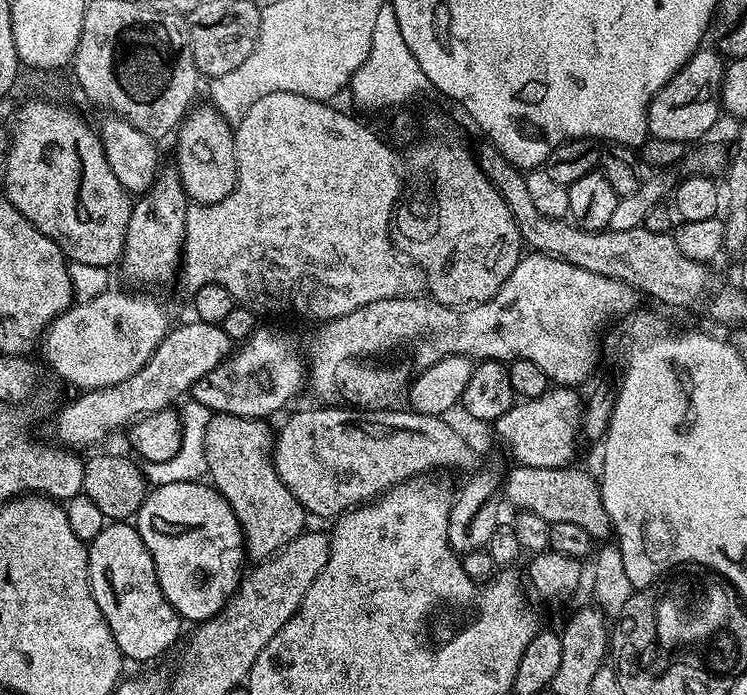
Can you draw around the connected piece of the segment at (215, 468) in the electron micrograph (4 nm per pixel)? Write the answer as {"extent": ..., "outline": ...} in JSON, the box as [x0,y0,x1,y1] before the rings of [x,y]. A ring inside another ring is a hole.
{"extent":[206,415,306,562],"outline":[[[213,415],[210,426],[206,430],[206,466],[208,467],[207,479],[213,488],[230,502],[230,510],[240,523],[240,529],[244,531],[244,547],[253,561],[263,562],[270,556],[280,553],[286,545],[300,533],[305,531],[306,513],[304,507],[286,490],[286,486],[278,478],[278,474],[272,465],[272,446],[274,443],[273,429],[268,429],[263,419],[251,420],[241,416]]]}

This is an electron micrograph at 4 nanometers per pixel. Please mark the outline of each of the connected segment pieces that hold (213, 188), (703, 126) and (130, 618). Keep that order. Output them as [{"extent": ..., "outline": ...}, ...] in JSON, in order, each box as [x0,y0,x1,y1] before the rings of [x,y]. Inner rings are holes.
[{"extent":[174,107,236,204],"outline":[[[197,107],[189,111],[180,125],[175,137],[177,140],[174,167],[180,174],[184,193],[188,195],[189,201],[198,204],[217,204],[236,188],[236,133],[233,125],[229,124],[228,119],[217,108],[207,107]]]},{"extent":[648,50,726,145],"outline":[[[715,50],[704,51],[695,52],[650,102],[648,130],[655,139],[687,145],[688,140],[702,139],[722,116],[720,89],[726,75],[726,60]]]},{"extent":[88,522,182,660],"outline":[[[128,522],[105,523],[102,534],[88,544],[88,573],[94,602],[98,602],[98,610],[102,610],[125,658],[156,660],[175,646],[182,621],[162,594],[154,558],[136,527]]]}]

